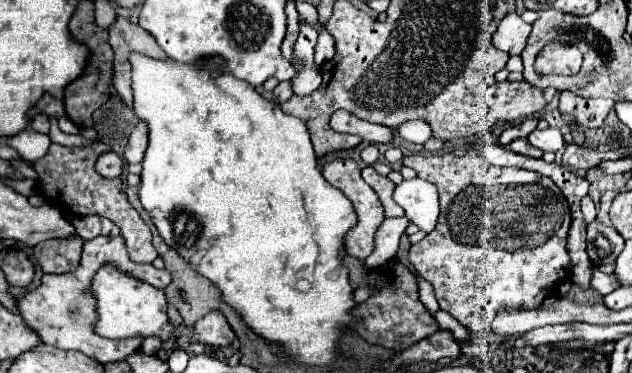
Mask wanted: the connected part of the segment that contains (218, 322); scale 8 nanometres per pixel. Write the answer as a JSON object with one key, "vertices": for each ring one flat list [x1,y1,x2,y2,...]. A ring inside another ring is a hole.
{"vertices":[[221,311,207,313,193,327,195,327,195,335,193,337,185,337,185,341,177,341,175,343,177,349,185,349,193,341,207,343,207,345,213,345,213,347,223,349,223,347,231,345,233,339,235,339,235,333,229,327,229,323,227,323,227,319,225,319,225,315]]}

